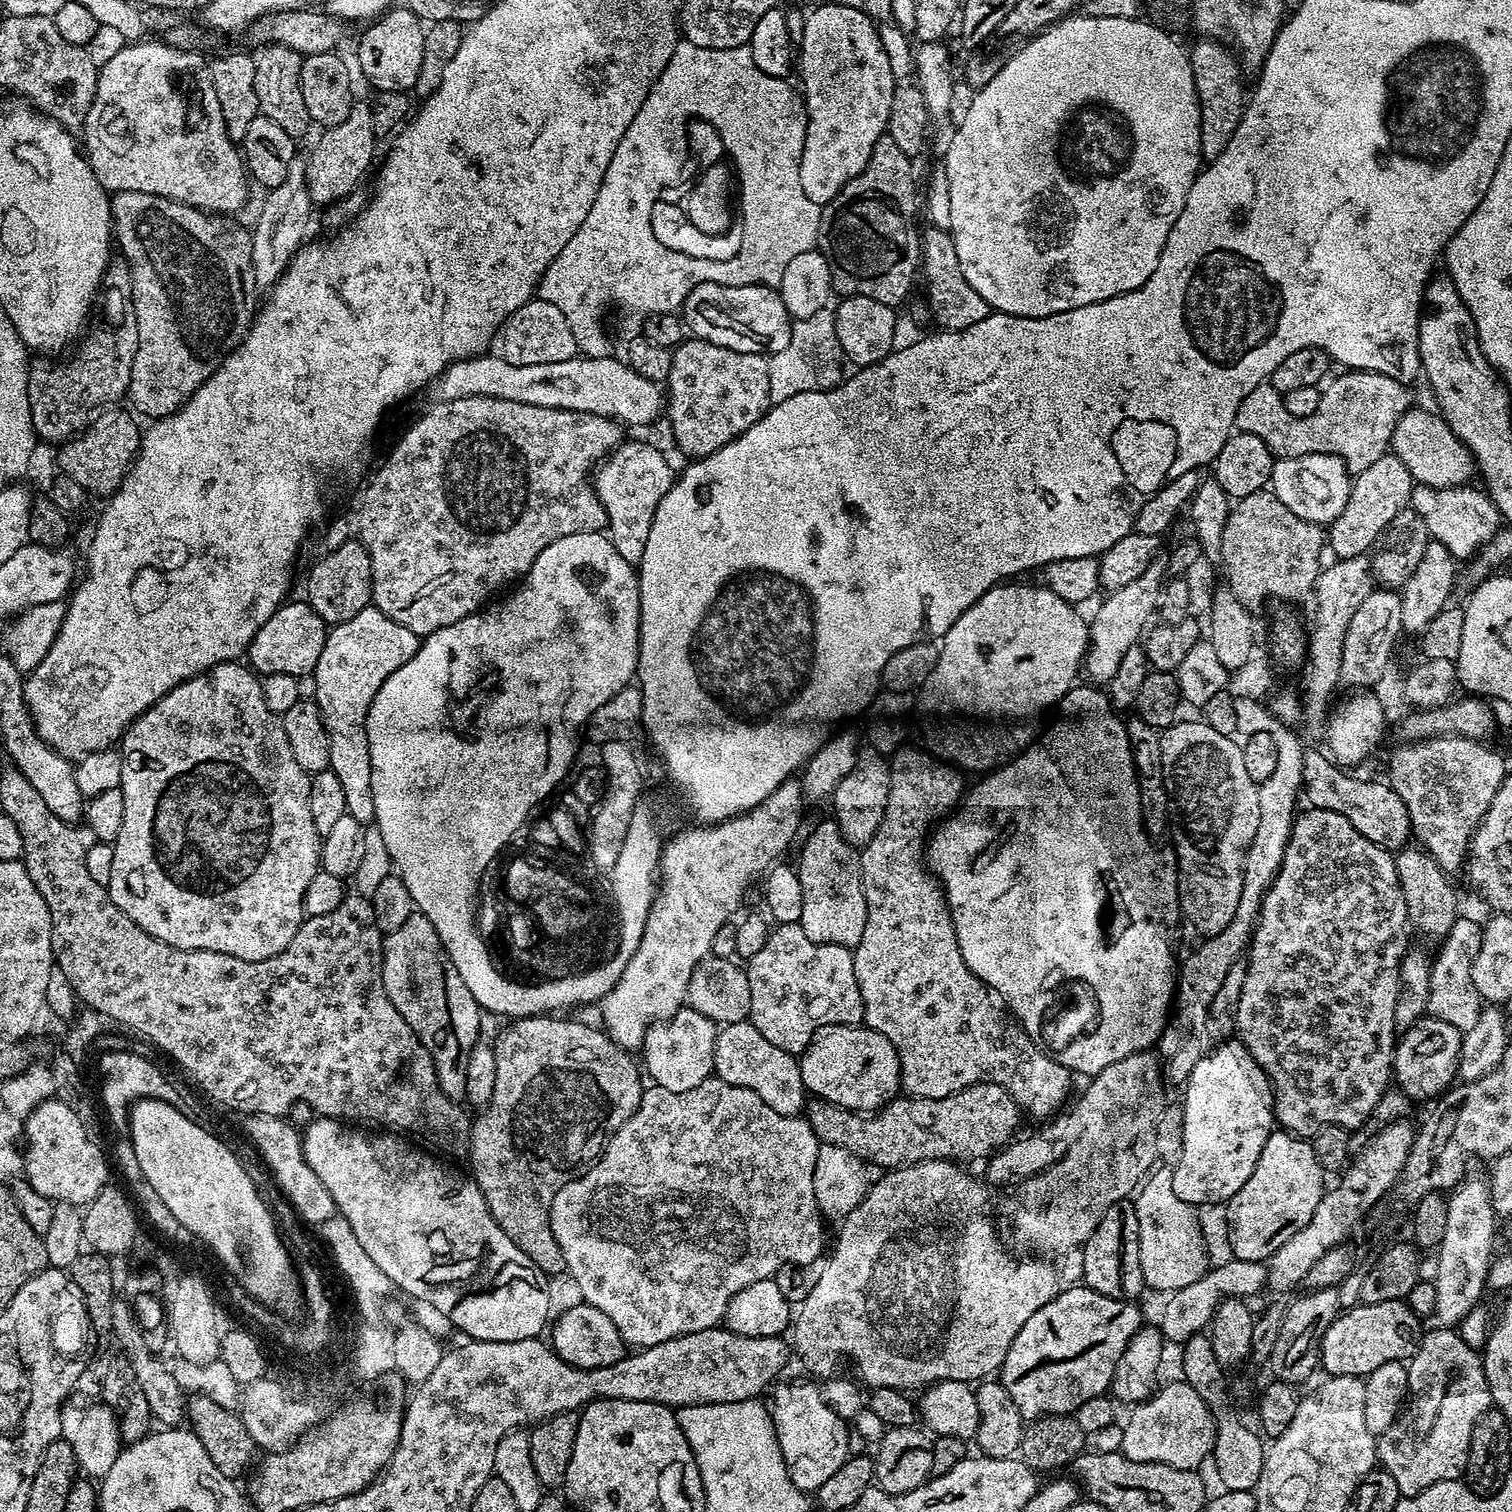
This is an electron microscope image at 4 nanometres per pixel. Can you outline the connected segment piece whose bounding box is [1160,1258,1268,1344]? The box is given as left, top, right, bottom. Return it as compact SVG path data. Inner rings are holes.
M1237 1260L1220 1266L1209 1267L1205 1275L1193 1284L1171 1293L1162 1312L1160 1329L1169 1343L1183 1344L1196 1334L1203 1333L1210 1325L1217 1306L1223 1299L1249 1298L1265 1291L1268 1283L1268 1264L1259 1260Z

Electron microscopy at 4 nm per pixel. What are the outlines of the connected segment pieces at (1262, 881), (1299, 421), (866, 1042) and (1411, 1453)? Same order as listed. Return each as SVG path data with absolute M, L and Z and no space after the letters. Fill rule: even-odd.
M1281 727L1278 732L1280 753L1279 768L1274 770L1270 778L1266 778L1258 786L1260 801L1258 802L1258 834L1256 841L1248 848L1244 856L1244 877L1242 878L1242 898L1238 898L1238 910L1234 910L1234 918L1226 930L1207 937L1204 945L1193 956L1183 957L1178 968L1178 987L1174 997L1175 1007L1180 1008L1180 1020L1192 1032L1204 1032L1208 1021L1208 1011L1214 1002L1218 990L1222 990L1226 974L1230 974L1230 966L1245 955L1264 904L1264 893L1272 884L1274 874L1280 871L1280 862L1286 846L1292 838L1292 822L1297 815L1295 806L1296 795L1303 785L1303 754L1305 745L1299 744L1298 737L1292 734L1293 729Z
M1359 370L1341 373L1341 376L1333 375L1323 385L1318 410L1306 414L1306 418L1290 414L1282 393L1274 390L1270 382L1254 386L1238 406L1235 431L1262 438L1273 457L1281 460L1298 458L1302 454L1330 454L1342 461L1349 477L1362 474L1362 470L1367 470L1389 451L1394 426L1398 418L1413 407L1414 400L1408 393L1409 385L1386 374Z
M822 1026L812 1036L808 1048L799 1053L798 1059L804 1087L815 1099L849 1108L852 1112L871 1114L901 1091L900 1063L895 1046L867 1026Z
M1439 1326L1433 1329L1433 1332L1425 1331L1421 1335L1420 1345L1411 1360L1407 1361L1408 1392L1402 1411L1376 1442L1379 1467L1394 1478L1401 1497L1422 1494L1422 1490L1438 1482L1461 1479L1470 1454L1470 1434L1474 1430L1474 1422L1478 1422L1478 1418L1493 1407L1481 1353L1477 1349L1475 1352L1459 1336L1459 1331Z

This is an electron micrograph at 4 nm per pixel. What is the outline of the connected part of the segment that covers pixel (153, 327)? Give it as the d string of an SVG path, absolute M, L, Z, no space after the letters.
M126 190L115 193L111 197L110 203L114 240L118 245L118 252L120 248L121 254L128 259L129 272L126 273L126 279L132 290L132 309L138 326L138 348L134 350L133 365L130 366L130 382L126 400L129 400L142 415L148 416L147 418L169 416L171 412L177 412L210 379L222 357L243 341L244 334L250 327L254 312L253 309L248 309L248 296L244 292L255 293L257 291L250 258L252 234L247 227L243 228L231 215L205 212L203 208L195 208L170 198L162 198L158 194L142 194L138 190Z

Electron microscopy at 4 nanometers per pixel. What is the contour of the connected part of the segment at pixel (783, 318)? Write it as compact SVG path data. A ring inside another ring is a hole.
M714 282L699 284L688 292L682 305L682 319L695 339L746 354L771 354L786 350L794 323L784 311L782 298L775 287L767 284L722 286Z

